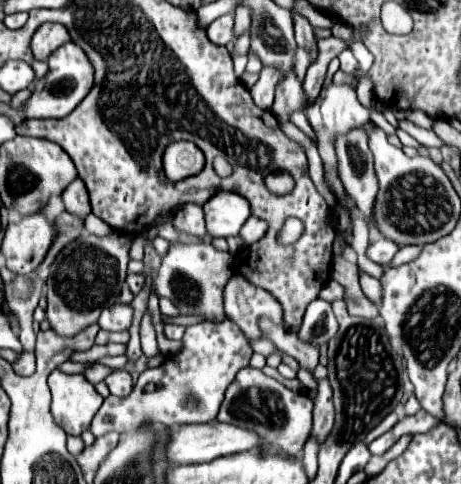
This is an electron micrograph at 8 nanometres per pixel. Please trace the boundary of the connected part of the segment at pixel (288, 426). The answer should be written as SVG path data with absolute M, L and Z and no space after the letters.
M245 368L239 370L237 378L227 388L217 420L235 426L245 426L247 430L257 430L257 434L261 434L269 444L275 444L287 454L299 456L303 444L311 434L311 422L313 422L311 412L313 412L313 402L309 400L307 394L299 394L285 388L277 380L265 376L261 370Z

